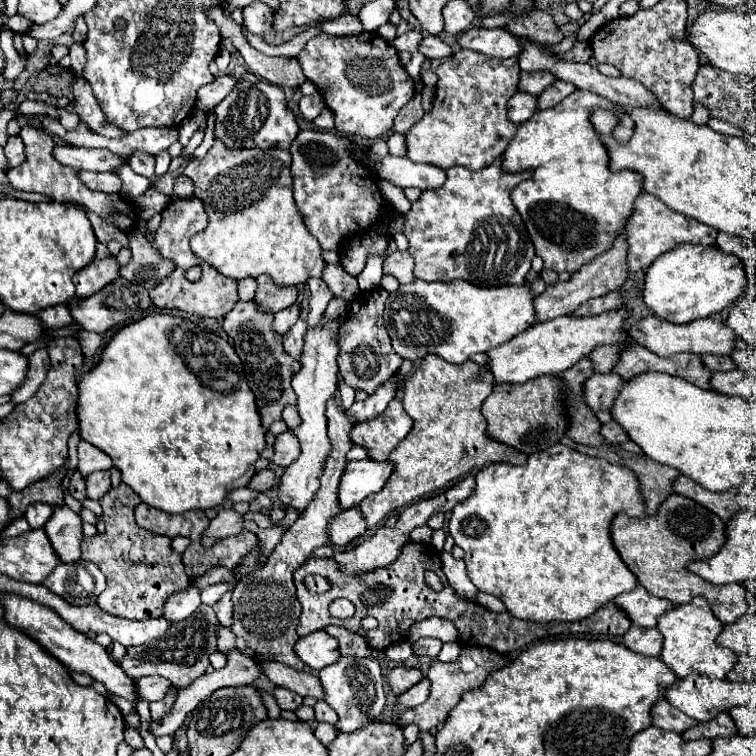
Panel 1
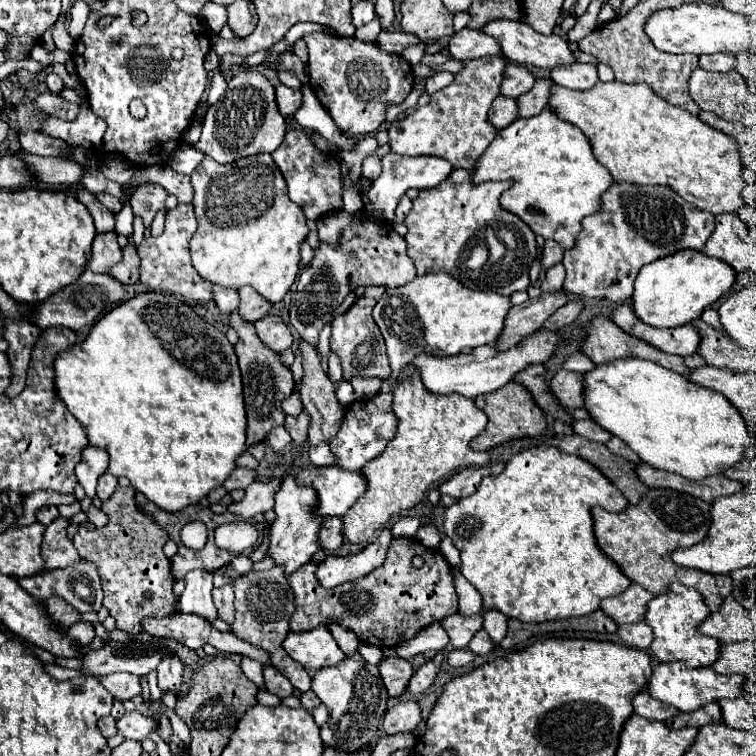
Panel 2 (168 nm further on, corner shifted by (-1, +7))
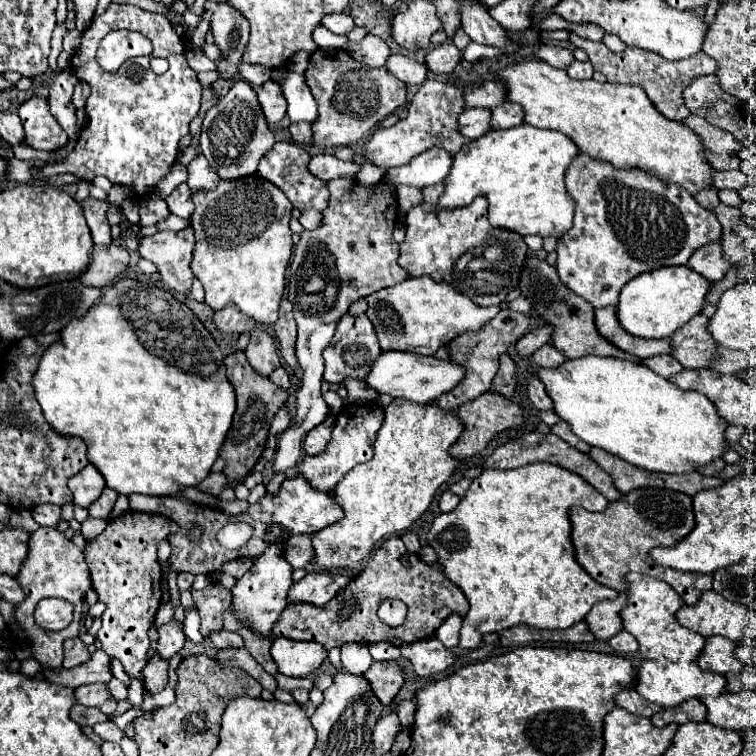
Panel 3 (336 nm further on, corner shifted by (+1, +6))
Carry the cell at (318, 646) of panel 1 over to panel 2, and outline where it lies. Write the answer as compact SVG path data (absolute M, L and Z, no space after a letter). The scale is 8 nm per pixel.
M325 625L303 633L289 633L287 639L283 641L283 649L295 661L311 669L337 665L345 659L345 653L339 649L337 641L333 639Z

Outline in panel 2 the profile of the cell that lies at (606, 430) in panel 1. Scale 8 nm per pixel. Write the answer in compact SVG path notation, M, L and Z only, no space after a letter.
M593 419L577 421L573 425L573 431L579 433L579 435L583 435L583 437L587 437L587 439L591 439L591 441L599 441L599 443L607 443L611 439L611 435L605 429L601 429L601 425L595 423Z

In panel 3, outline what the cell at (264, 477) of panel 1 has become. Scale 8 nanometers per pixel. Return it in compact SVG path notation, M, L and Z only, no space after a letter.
M209 474L203 482L197 484L197 490L205 492L205 494L213 494L213 496L219 496L219 492L227 486L227 478L223 478L223 474Z

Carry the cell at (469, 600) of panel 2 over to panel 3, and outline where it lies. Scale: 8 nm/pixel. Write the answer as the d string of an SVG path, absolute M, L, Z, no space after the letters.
M451 614L451 618L447 618L439 630L435 632L435 638L439 638L447 648L455 648L459 644L459 630L461 630L461 616Z

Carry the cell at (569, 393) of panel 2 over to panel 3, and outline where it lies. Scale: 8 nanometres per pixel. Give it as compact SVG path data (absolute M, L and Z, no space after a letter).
M535 376L527 378L527 398L531 400L531 404L537 410L551 410L553 408L551 400L547 400L547 392L543 390L543 384Z

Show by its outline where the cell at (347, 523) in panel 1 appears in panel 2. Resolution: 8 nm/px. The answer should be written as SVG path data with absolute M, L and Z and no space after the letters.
M327 517L323 529L319 533L319 541L323 549L339 549L345 543L343 537L343 519L341 517Z

